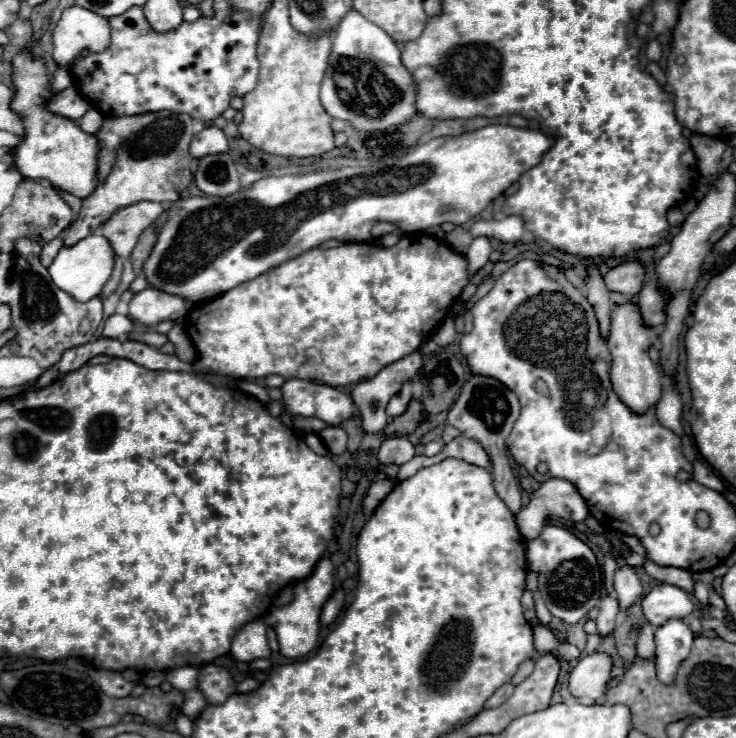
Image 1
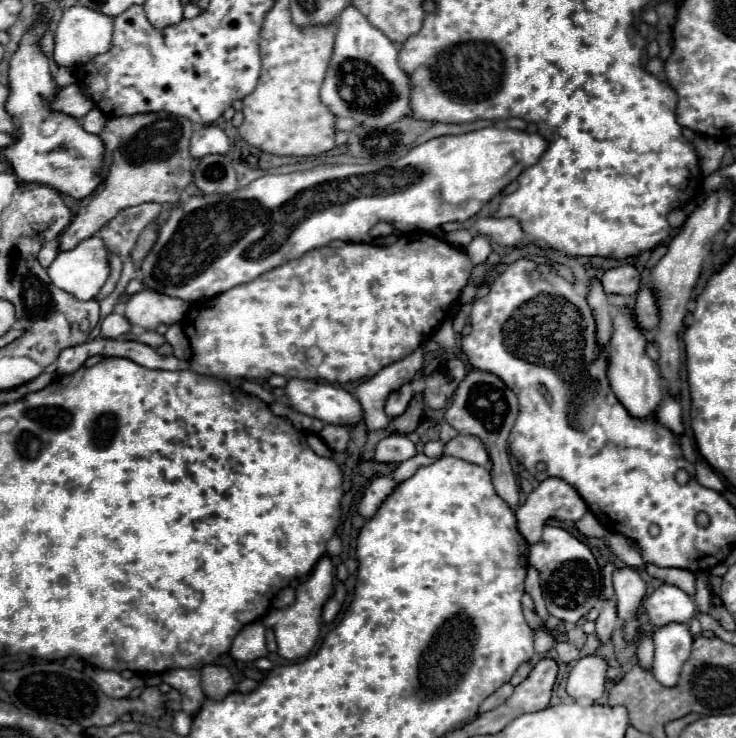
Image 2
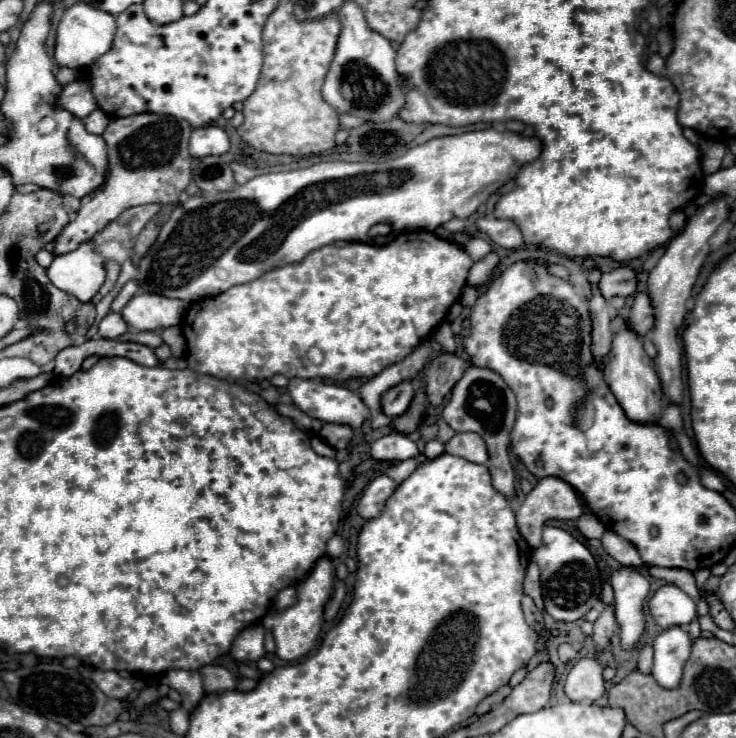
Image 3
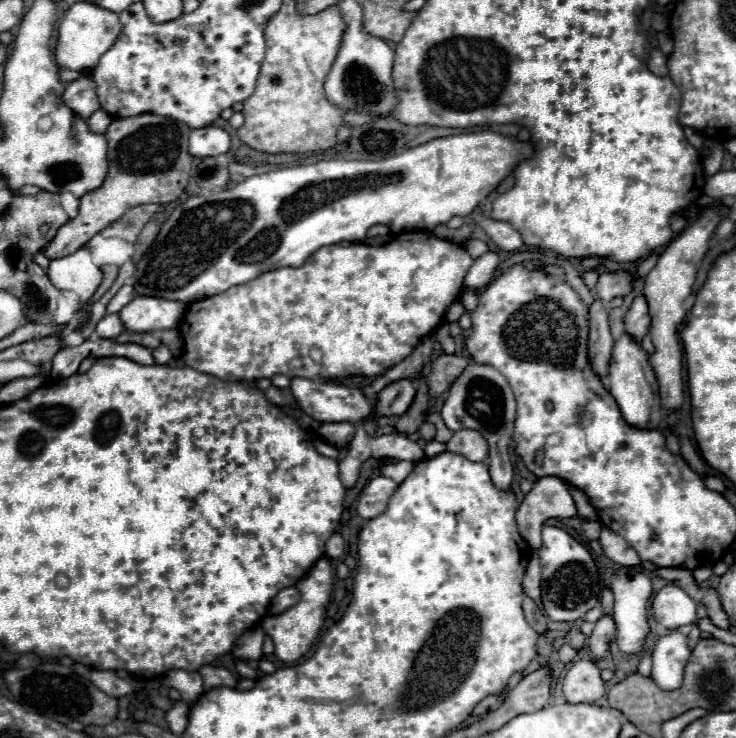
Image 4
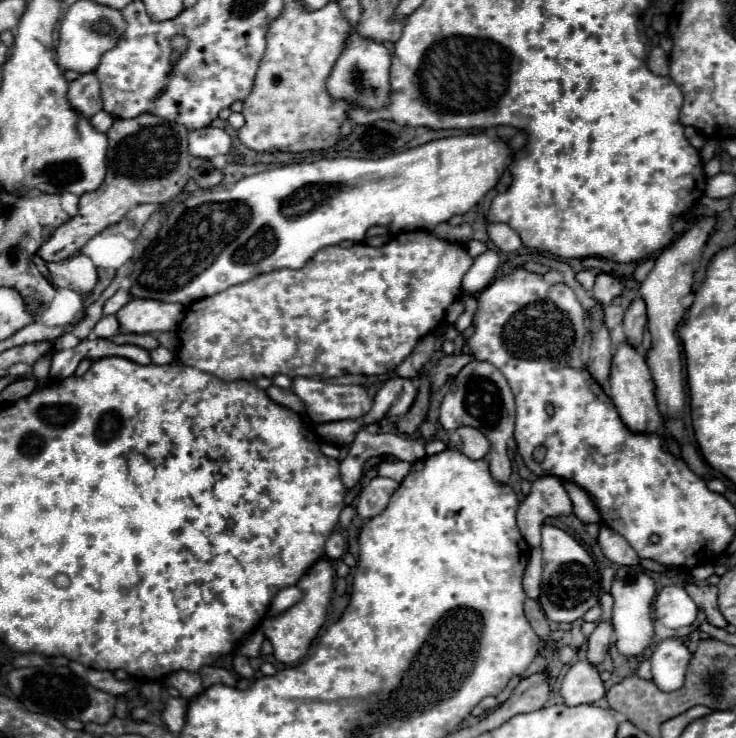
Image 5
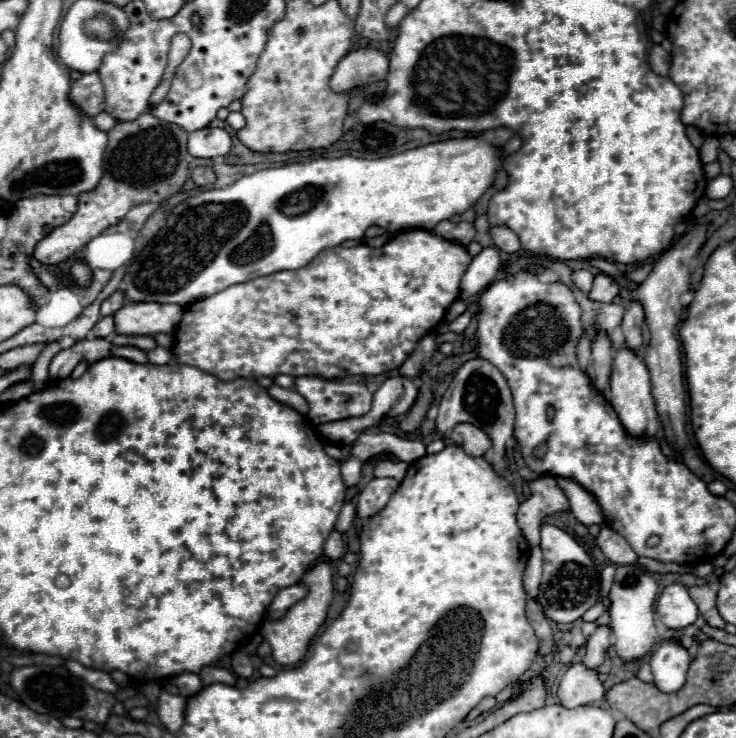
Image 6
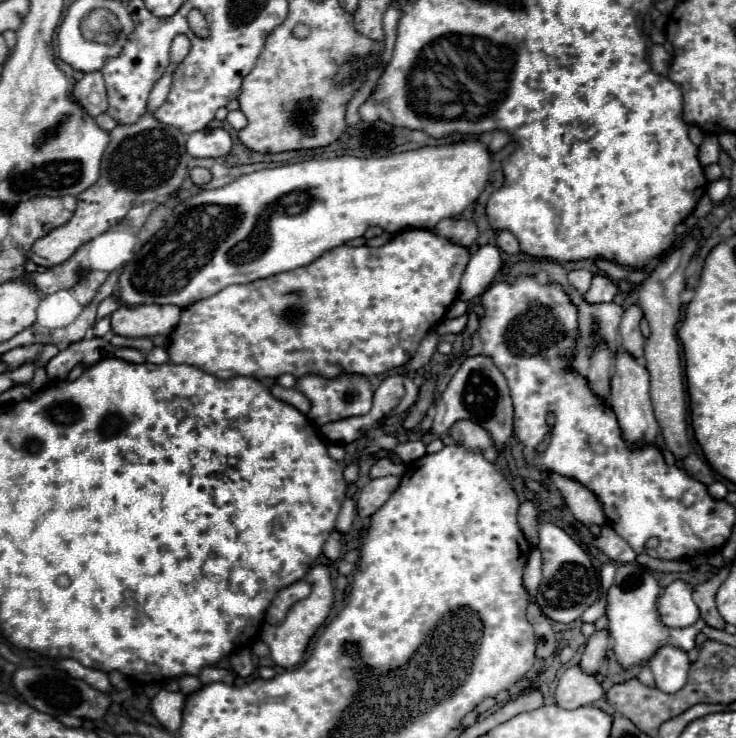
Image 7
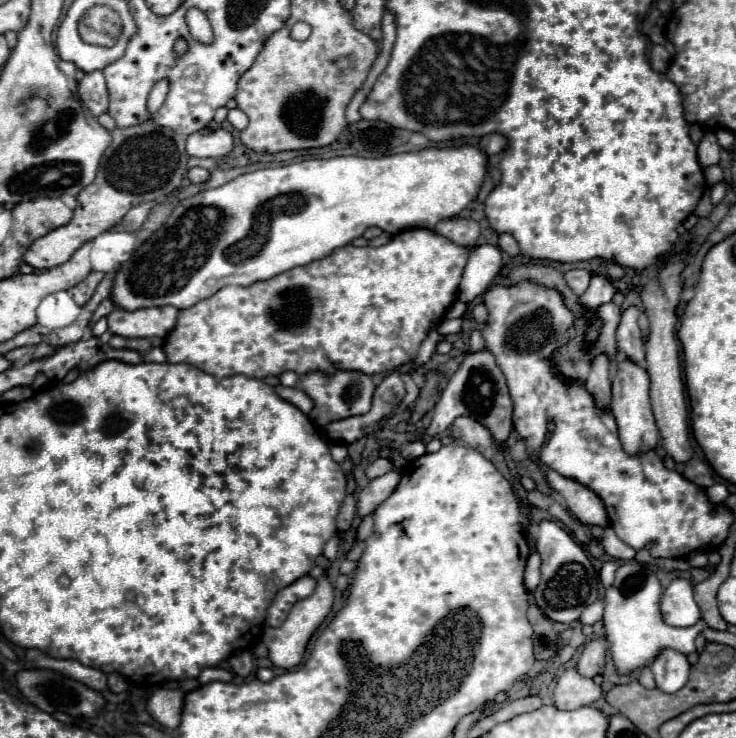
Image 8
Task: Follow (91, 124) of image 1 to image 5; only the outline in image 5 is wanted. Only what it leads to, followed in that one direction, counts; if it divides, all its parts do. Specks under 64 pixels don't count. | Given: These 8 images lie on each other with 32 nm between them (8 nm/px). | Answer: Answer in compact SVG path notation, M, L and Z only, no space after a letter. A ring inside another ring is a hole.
M100 110L100 112L96 112L96 114L90 118L90 122L92 122L92 126L94 126L96 130L100 130L100 132L106 132L106 130L112 126L114 118L112 118L108 112Z

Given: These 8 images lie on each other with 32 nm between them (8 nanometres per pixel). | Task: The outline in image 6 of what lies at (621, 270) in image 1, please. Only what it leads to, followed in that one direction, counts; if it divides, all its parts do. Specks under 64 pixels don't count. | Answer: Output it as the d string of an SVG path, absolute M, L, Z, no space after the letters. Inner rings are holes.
M598 274L594 278L594 286L590 290L590 298L596 302L612 302L614 296L620 292L616 280L608 274Z

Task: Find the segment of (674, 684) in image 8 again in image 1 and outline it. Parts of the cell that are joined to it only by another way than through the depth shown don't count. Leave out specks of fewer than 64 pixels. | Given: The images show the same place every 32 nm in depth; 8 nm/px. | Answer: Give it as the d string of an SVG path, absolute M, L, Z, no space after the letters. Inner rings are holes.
M668 620L656 630L656 670L664 684L674 680L674 674L684 658L688 658L694 642L694 632L686 620Z

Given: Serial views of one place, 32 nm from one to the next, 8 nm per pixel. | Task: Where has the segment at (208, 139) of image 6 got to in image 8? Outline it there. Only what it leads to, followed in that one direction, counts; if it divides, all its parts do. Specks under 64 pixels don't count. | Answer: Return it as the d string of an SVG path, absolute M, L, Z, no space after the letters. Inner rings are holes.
M224 128L200 130L190 134L186 140L186 154L196 158L220 158L226 156L234 146L232 134Z

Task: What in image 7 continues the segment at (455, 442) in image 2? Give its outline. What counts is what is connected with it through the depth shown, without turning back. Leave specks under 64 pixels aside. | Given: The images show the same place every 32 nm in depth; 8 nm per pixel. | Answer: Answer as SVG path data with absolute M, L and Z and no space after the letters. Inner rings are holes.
M460 420L452 426L452 440L470 452L484 452L488 446L492 446L488 432L470 420Z

